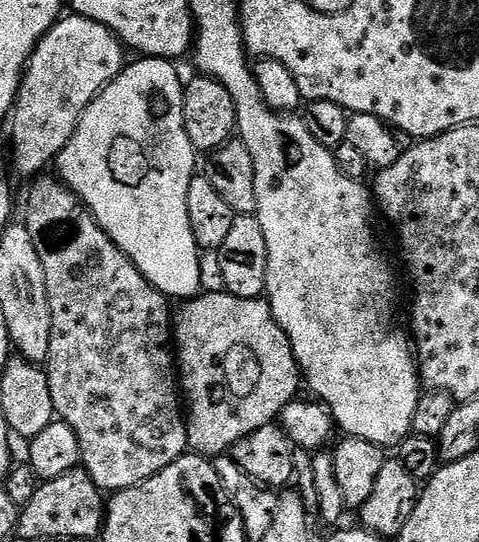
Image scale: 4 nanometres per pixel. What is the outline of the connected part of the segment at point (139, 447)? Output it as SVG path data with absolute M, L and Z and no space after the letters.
M40 177L31 184L32 192L28 195L28 219L26 226L30 237L34 241L34 249L38 249L38 257L42 261L42 269L46 277L46 297L50 305L50 317L52 328L50 329L50 353L46 364L46 372L49 379L50 397L53 398L53 409L59 422L70 425L74 433L78 433L78 445L80 446L80 462L83 470L105 493L115 493L122 489L130 489L166 469L174 461L178 461L189 450L188 424L186 411L182 406L182 395L178 390L178 363L174 358L174 351L170 344L174 339L174 315L168 306L170 300L136 268L134 261L118 249L118 245L112 243L112 238L98 225L98 221L84 203L75 195L59 178L44 179Z

